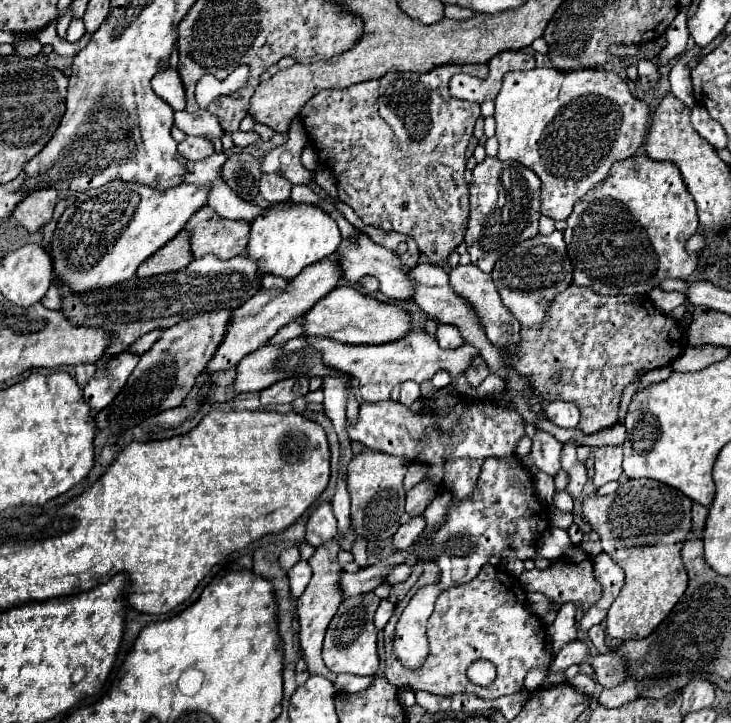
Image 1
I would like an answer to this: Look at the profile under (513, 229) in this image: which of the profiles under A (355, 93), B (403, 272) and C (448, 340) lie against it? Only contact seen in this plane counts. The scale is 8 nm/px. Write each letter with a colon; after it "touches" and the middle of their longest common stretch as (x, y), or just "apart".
A: touches (468, 214)
B: apart
C: apart

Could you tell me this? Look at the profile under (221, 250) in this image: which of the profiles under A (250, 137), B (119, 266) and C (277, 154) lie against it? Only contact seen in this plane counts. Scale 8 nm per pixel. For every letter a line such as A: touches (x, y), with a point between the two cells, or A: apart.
A: apart
B: touches (193, 214)
C: apart

